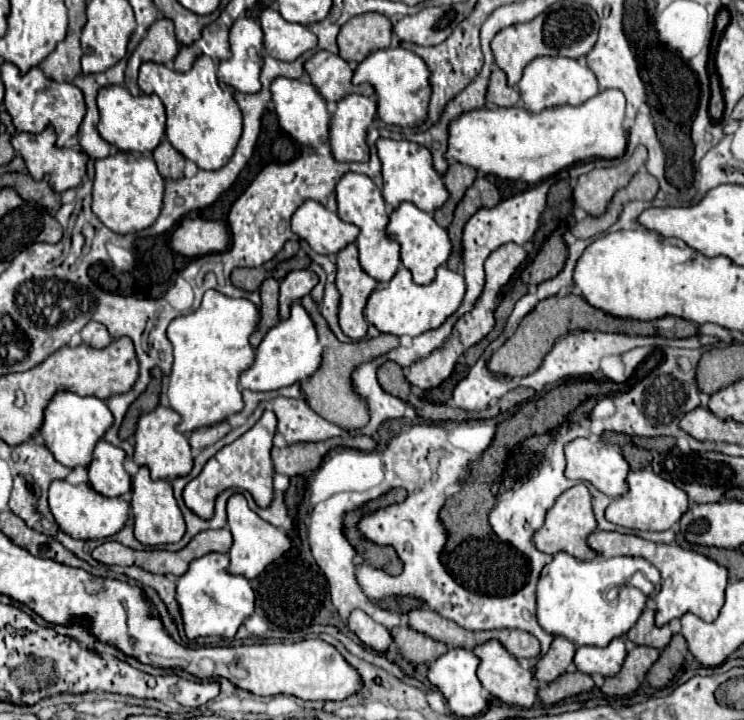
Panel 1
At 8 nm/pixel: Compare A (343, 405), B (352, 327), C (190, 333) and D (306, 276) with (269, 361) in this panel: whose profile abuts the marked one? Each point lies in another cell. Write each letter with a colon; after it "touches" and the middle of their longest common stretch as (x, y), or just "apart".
A: touches (318, 340)
B: apart
C: touches (244, 371)
D: touches (289, 311)

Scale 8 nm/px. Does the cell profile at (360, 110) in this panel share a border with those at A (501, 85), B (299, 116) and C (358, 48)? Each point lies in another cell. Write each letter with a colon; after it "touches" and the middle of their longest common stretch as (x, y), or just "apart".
A: apart
B: touches (329, 125)
C: apart

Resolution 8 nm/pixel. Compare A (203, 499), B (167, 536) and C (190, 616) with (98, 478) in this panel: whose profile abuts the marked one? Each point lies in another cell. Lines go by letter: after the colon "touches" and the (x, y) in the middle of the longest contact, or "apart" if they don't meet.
A: apart
B: touches (131, 486)
C: apart

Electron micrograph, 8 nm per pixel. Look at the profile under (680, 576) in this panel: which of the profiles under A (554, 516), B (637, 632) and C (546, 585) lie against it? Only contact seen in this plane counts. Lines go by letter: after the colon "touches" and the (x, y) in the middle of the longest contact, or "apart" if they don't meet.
A: touches (588, 542)
B: touches (655, 617)
C: touches (638, 557)

